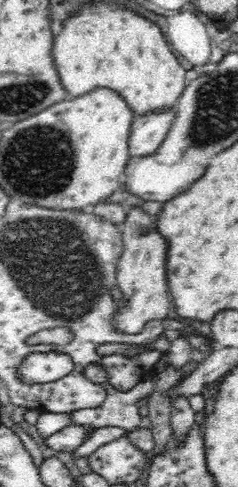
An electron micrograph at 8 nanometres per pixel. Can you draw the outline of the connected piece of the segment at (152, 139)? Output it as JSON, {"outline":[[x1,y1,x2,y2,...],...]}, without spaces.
{"outline":[[176,104,158,106,138,115,130,135,130,155,143,156,154,153,170,133,176,117]]}

